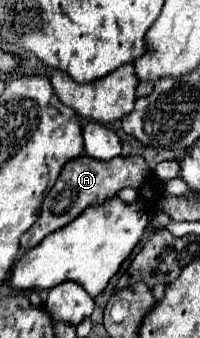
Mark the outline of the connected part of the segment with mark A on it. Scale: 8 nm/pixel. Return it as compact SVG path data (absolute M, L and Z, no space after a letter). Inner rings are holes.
M89 156L71 160L69 164L65 164L55 186L49 190L47 198L43 200L43 210L41 210L39 220L21 236L23 250L37 246L47 234L51 234L51 232L63 228L65 224L69 224L71 220L75 220L85 208L103 204L105 200L117 196L117 192L123 188L139 188L145 182L147 174L149 174L149 166L143 156L129 156L129 158L117 156L109 162L99 162Z

